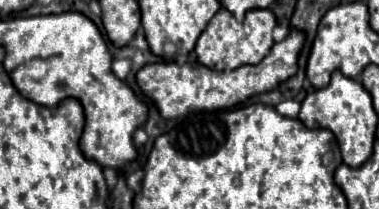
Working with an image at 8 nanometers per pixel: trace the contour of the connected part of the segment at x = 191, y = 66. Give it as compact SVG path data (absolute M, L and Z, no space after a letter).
M289 29L287 37L279 43L275 43L269 51L269 55L257 63L257 65L243 65L237 69L225 69L215 71L201 63L153 63L145 65L137 73L137 83L141 91L151 97L159 109L159 113L167 119L183 117L191 111L215 111L215 109L229 109L243 101L247 101L253 95L273 91L277 89L285 79L293 77L297 73L297 61L299 53L305 45L305 33L297 29Z

